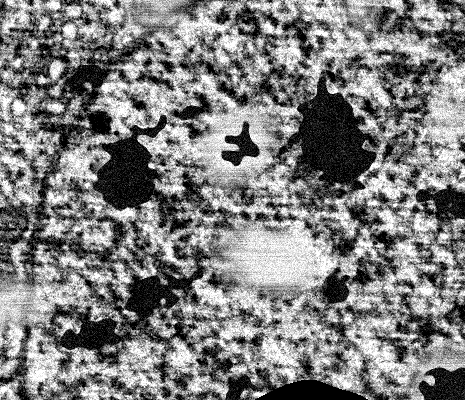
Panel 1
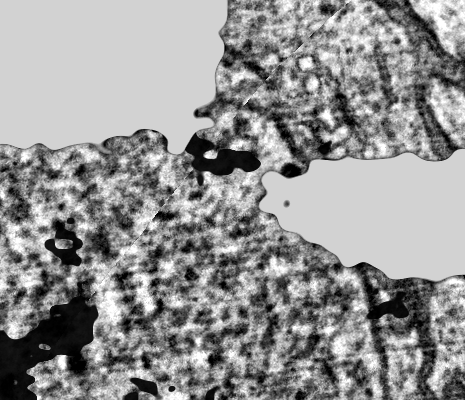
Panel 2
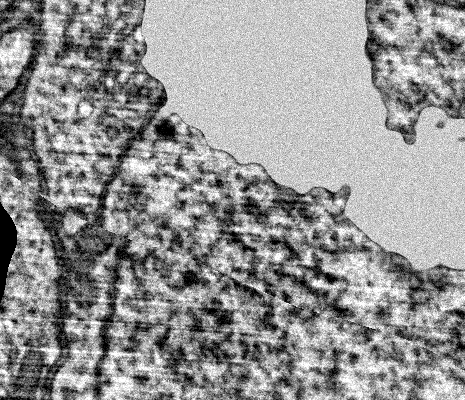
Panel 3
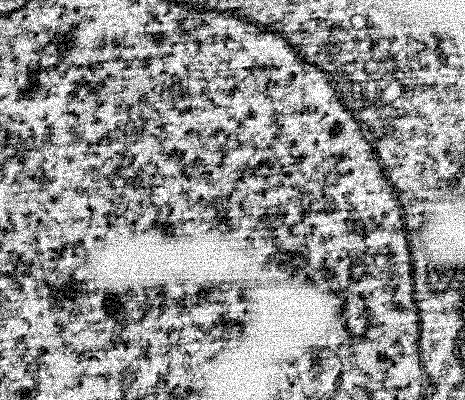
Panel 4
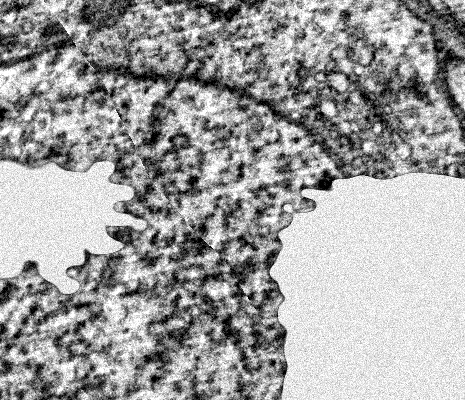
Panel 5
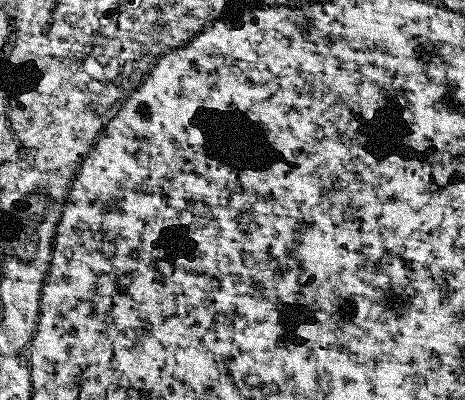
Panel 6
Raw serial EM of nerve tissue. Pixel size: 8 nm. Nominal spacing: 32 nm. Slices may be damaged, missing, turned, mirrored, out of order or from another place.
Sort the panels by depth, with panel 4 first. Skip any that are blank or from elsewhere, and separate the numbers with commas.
4, 6, 2, 1, 3, 5

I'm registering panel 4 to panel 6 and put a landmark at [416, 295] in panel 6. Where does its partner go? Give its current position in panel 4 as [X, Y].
[45, 283]

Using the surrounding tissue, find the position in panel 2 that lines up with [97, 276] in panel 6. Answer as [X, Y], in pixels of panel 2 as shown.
[329, 341]

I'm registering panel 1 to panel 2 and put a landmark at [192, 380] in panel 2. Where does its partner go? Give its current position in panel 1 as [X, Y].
[215, 317]

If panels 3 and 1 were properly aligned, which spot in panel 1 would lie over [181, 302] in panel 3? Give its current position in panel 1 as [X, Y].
[100, 281]

